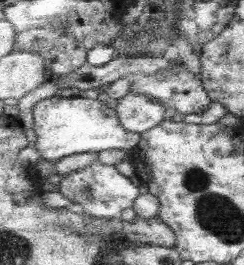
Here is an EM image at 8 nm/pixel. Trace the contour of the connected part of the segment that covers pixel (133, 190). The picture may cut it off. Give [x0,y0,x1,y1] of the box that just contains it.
[60,160,145,219]

